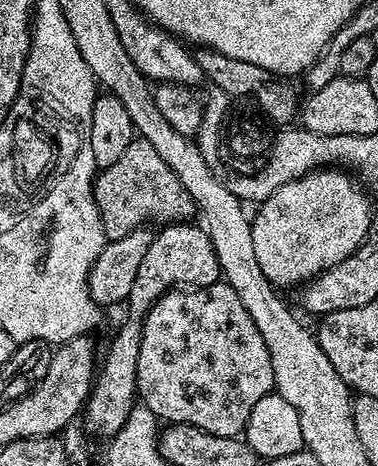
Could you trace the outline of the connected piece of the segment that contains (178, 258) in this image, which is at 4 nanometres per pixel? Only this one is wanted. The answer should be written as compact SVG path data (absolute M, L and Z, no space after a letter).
M179 222L165 225L156 236L156 250L144 258L143 268L134 283L134 291L130 293L128 307L130 317L118 328L110 350L106 354L106 362L101 363L90 396L86 399L84 420L85 431L94 436L109 438L115 436L128 422L130 411L136 407L138 387L136 386L136 362L140 362L140 338L142 337L142 321L150 311L154 301L164 293L179 286L205 286L219 283L222 267L216 258L216 250L208 238L205 227L194 222Z

